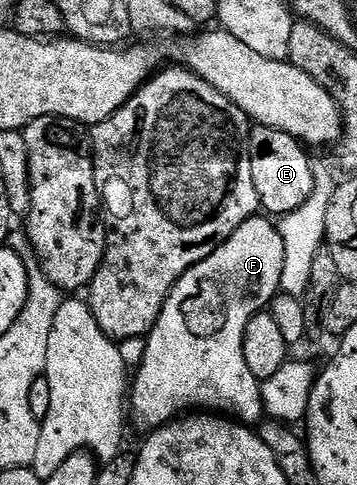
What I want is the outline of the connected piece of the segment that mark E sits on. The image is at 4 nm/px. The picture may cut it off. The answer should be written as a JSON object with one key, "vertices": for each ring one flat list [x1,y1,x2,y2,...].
{"vertices":[[262,127,252,128,249,144,253,187,257,187,260,210,267,215,282,215,297,211,309,199,314,189,312,158,307,157,308,150,289,134]]}

